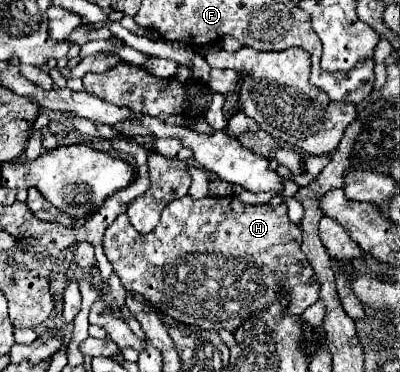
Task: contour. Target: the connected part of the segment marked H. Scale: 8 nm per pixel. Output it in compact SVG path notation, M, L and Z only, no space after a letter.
M184 195L172 203L166 205L166 209L162 211L160 223L156 225L154 231L150 233L140 233L132 227L132 223L128 221L128 215L118 215L116 221L106 229L104 233L104 253L108 257L108 261L114 267L114 273L120 277L122 285L126 291L138 291L140 295L144 295L154 307L158 307L164 315L186 323L186 325L194 325L200 329L210 329L210 331L220 331L226 329L230 333L234 333L248 317L256 315L258 311L262 311L264 307L280 301L280 293L284 293L284 299L288 299L288 305L284 309L284 315L302 315L310 305L314 305L320 299L320 283L314 277L314 271L306 259L306 255L300 249L300 239L302 239L302 231L298 225L290 223L288 219L288 205L280 203L276 207L272 205L246 205L242 203L236 195L228 195L228 197L204 197L204 199L192 199L190 195Z

